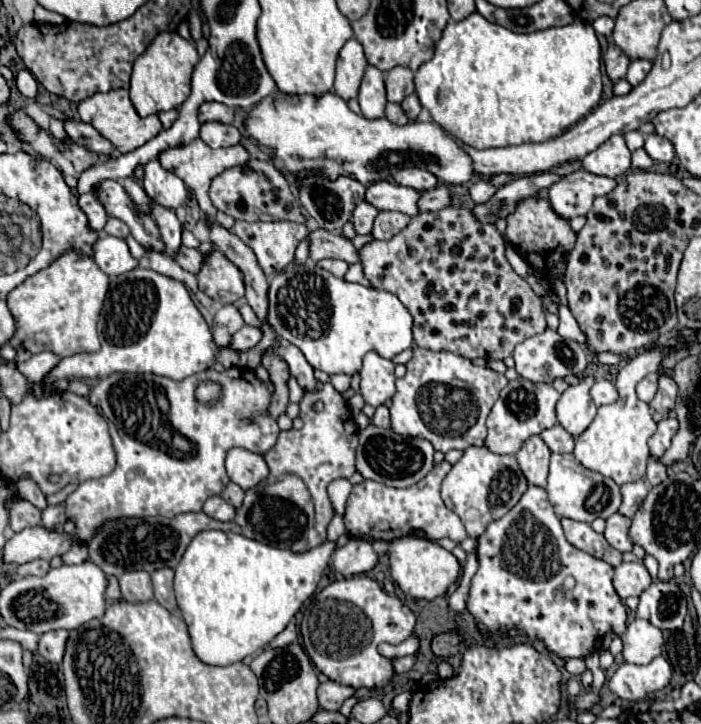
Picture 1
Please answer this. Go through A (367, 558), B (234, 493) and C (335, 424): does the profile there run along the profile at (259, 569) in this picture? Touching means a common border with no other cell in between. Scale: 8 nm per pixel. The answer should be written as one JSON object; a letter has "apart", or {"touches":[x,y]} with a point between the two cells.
{"A":{"touches":[331,556]},"B":"apart","C":{"touches":[278,546]}}

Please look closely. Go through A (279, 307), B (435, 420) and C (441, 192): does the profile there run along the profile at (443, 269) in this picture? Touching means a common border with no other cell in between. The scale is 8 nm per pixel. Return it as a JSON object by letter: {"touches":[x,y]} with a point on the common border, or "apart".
{"A":{"touches":[403,304]},"B":{"touches":[444,351]},"C":{"touches":[437,210]}}

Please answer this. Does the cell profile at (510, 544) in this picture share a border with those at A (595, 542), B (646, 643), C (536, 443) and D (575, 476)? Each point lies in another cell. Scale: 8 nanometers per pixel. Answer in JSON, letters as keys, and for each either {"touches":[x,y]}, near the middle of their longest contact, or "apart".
{"A":{"touches":[582,550]},"B":{"touches":[626,627]},"C":{"touches":[537,486]},"D":{"touches":[548,499]}}

